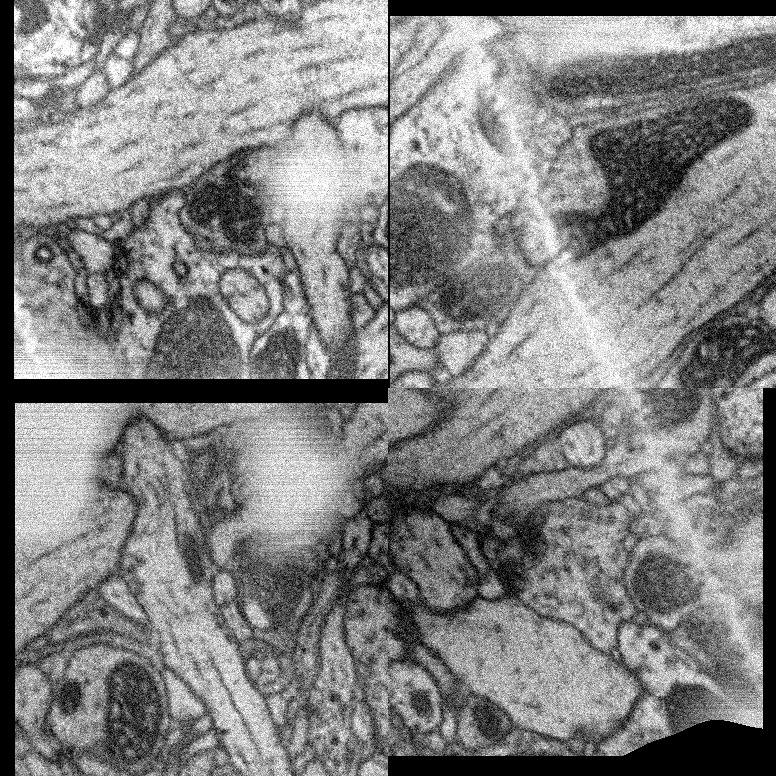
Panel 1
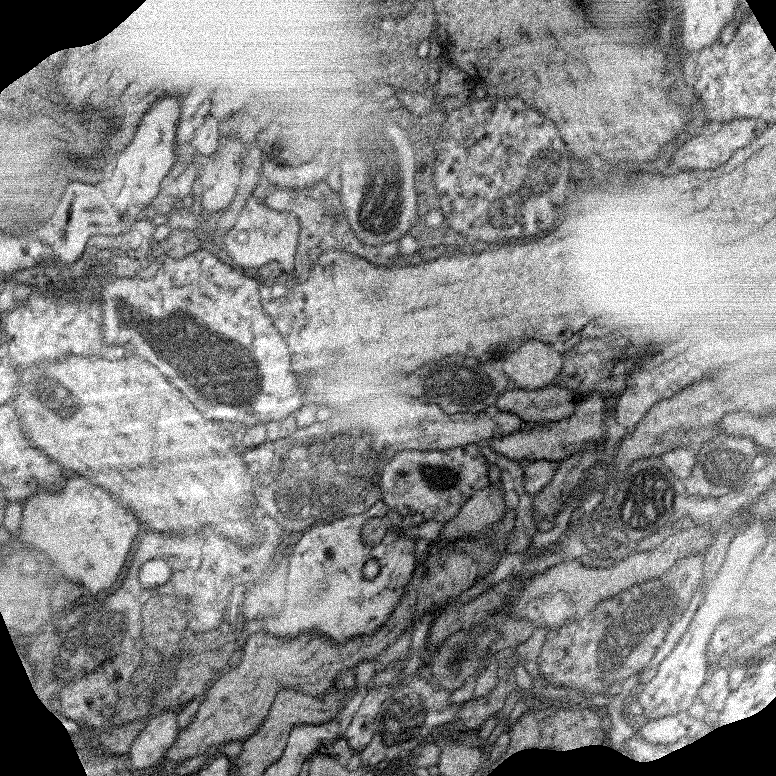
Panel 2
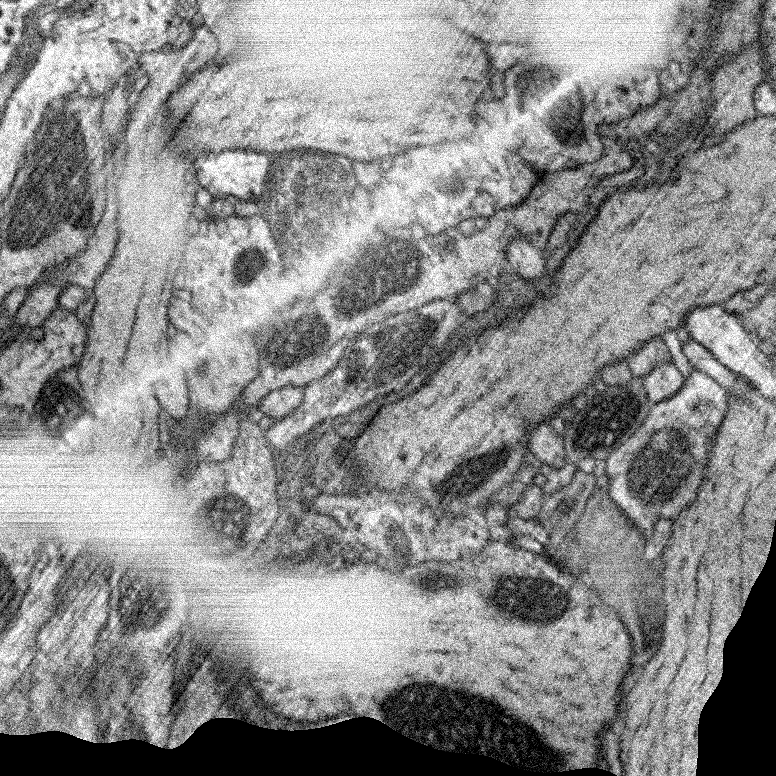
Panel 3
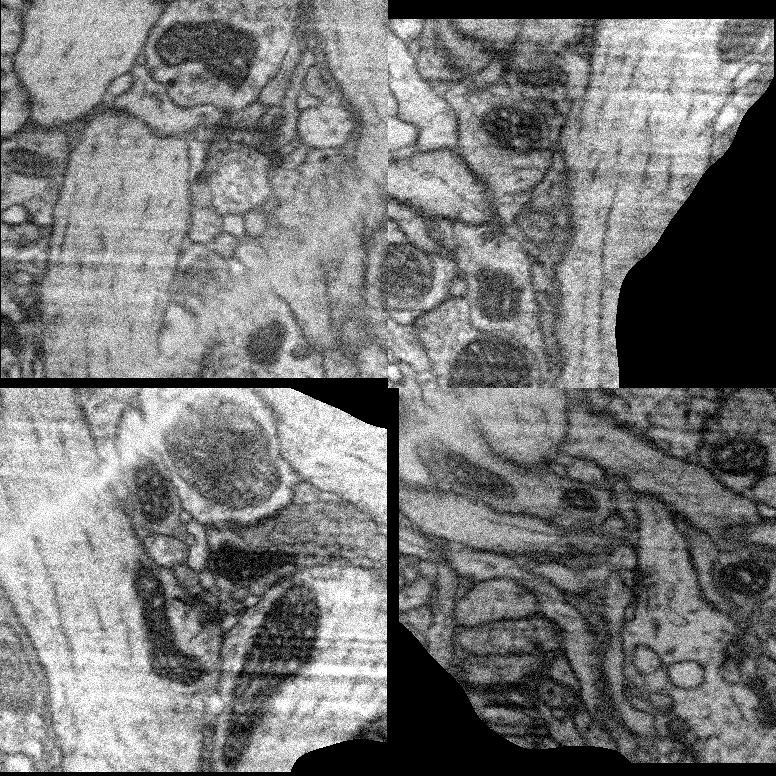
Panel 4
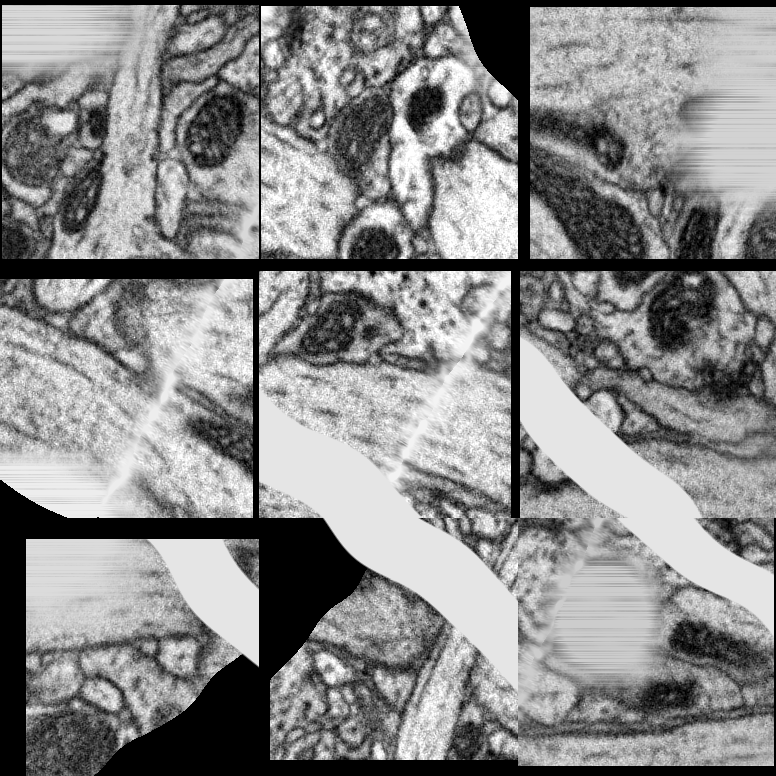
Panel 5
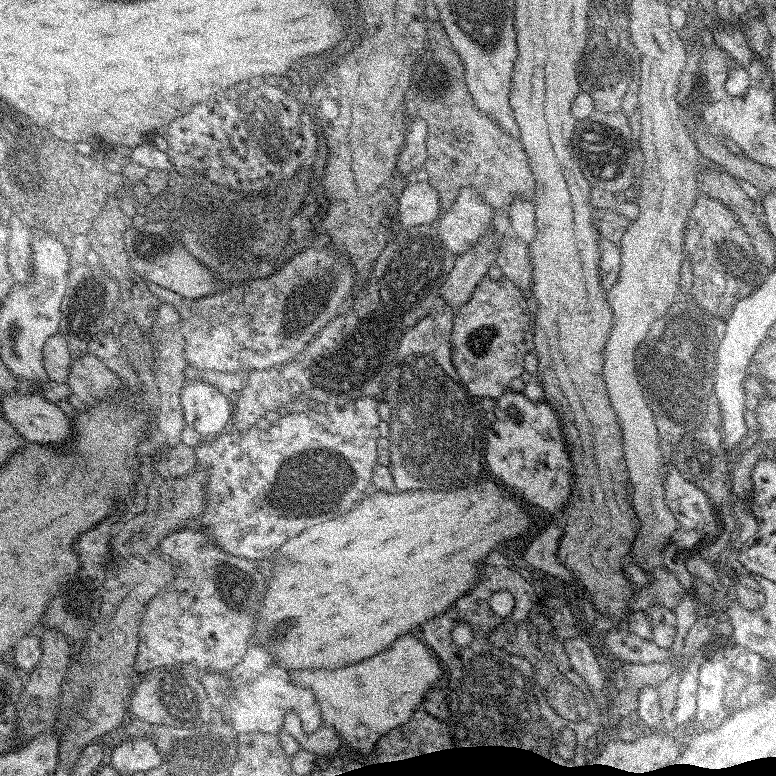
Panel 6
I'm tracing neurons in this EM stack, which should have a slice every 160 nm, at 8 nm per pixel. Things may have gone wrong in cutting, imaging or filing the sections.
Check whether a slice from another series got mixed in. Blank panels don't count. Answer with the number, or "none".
none

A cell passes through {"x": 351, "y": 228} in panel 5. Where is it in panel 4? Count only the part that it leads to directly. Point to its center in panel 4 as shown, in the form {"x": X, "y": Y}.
{"x": 146, "y": 101}

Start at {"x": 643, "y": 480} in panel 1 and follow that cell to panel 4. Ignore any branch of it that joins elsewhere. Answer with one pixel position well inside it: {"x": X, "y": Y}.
{"x": 204, "y": 225}

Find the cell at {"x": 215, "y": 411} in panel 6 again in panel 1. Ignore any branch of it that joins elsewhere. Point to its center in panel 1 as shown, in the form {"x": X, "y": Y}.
{"x": 583, "y": 445}

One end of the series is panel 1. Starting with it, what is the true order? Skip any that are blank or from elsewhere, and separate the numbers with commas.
1, 5, 4, 3, 6, 2

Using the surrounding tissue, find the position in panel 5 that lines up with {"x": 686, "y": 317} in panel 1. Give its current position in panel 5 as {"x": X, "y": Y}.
{"x": 654, "y": 736}

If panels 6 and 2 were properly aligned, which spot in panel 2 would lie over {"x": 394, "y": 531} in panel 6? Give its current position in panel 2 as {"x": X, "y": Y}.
{"x": 214, "y": 472}

